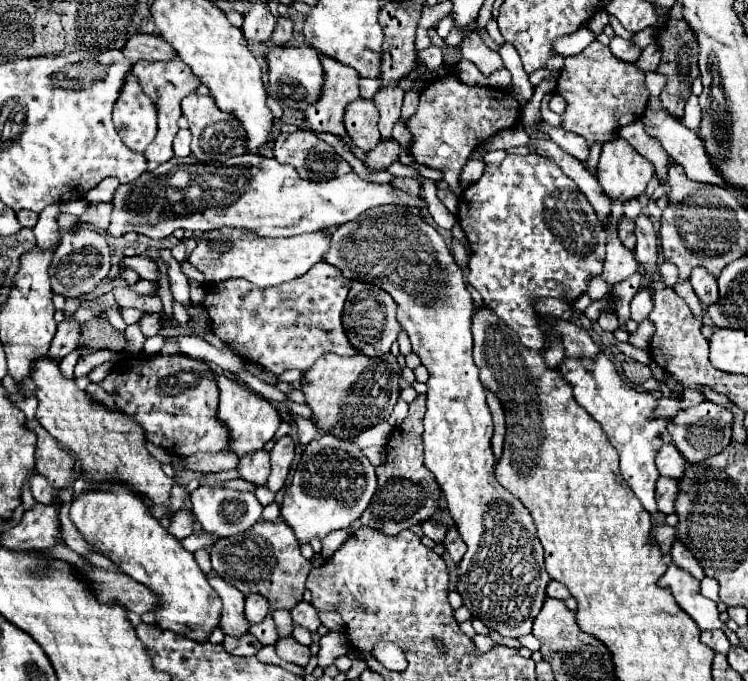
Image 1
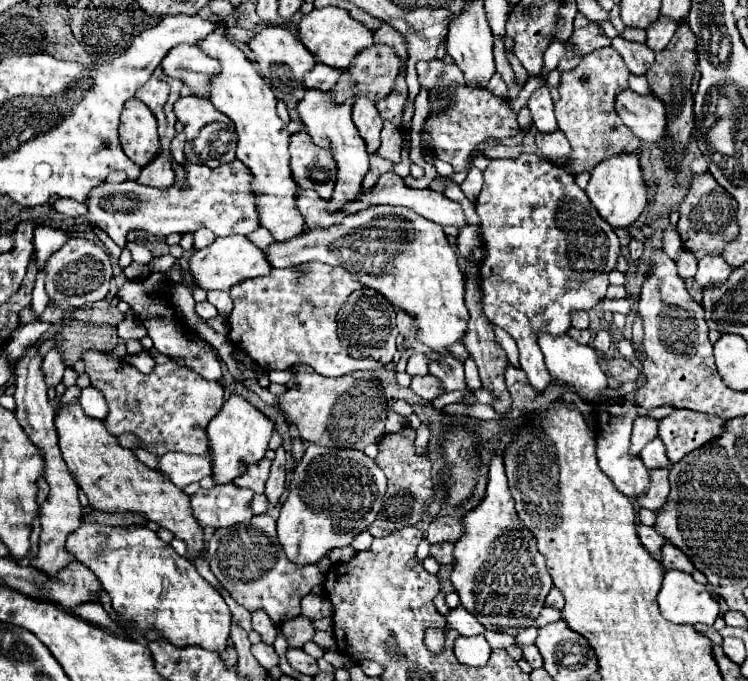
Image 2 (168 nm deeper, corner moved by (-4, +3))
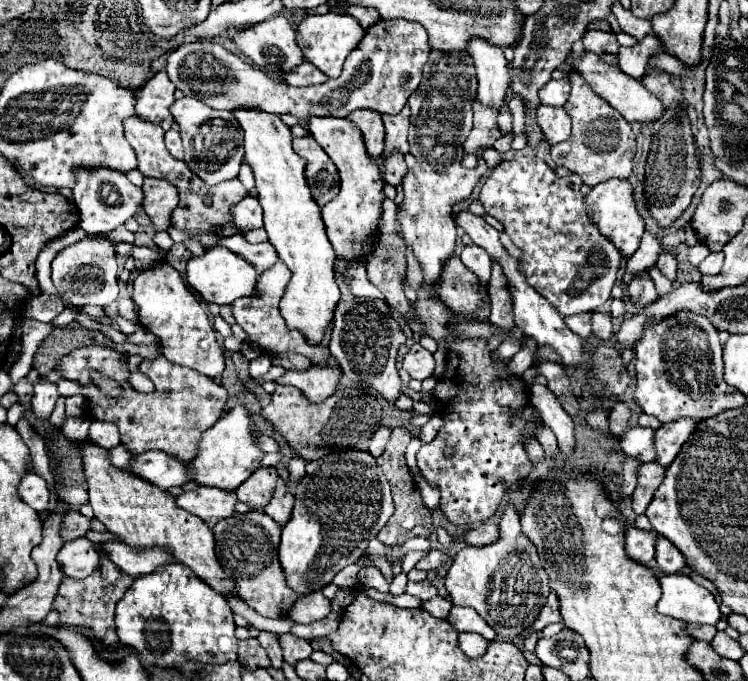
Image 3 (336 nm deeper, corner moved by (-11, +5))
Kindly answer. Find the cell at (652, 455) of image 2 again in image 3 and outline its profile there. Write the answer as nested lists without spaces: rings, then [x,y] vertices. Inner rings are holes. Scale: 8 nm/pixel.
[[[630,428],[620,436],[620,452],[626,458],[634,458],[638,462],[654,462],[656,452],[652,446],[654,430],[652,428]]]

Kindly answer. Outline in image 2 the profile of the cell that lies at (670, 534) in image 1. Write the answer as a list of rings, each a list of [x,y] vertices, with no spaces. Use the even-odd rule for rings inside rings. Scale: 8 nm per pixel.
[[[639,524],[637,532],[639,532],[639,538],[641,538],[641,544],[643,544],[655,558],[659,558],[659,556],[661,556],[661,548],[663,548],[663,544],[667,542],[665,536],[659,534],[653,526],[643,526],[643,524]]]

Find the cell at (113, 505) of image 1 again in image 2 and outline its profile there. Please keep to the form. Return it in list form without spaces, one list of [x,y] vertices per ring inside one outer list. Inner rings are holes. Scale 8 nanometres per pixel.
[[[83,522],[75,532],[71,532],[71,534],[67,536],[67,548],[69,548],[69,552],[73,552],[75,560],[83,562],[89,570],[93,570],[93,574],[95,574],[95,576],[99,578],[99,582],[103,584],[103,590],[111,596],[113,608],[115,608],[119,614],[123,614],[125,620],[137,622],[137,628],[139,628],[143,640],[147,640],[147,642],[149,642],[149,640],[159,640],[159,634],[161,634],[163,638],[169,638],[169,642],[171,642],[171,644],[177,644],[177,646],[197,644],[197,646],[201,646],[201,648],[205,648],[205,650],[217,650],[217,652],[221,652],[221,648],[227,648],[229,626],[231,626],[231,612],[229,612],[229,608],[227,608],[223,596],[221,596],[205,578],[199,576],[199,572],[195,570],[195,566],[193,566],[193,562],[191,562],[189,558],[179,556],[167,542],[163,542],[163,540],[157,536],[157,532],[153,532],[153,530],[149,530],[147,526],[141,526],[141,524],[131,524],[131,526],[107,526],[107,524]]]

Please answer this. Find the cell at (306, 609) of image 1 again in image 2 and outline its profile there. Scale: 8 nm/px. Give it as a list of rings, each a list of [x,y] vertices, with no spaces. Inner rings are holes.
[[[299,614],[297,618],[287,620],[287,622],[281,626],[281,632],[287,636],[289,646],[301,648],[305,642],[313,640],[313,636],[315,636],[315,626],[313,626],[313,620],[311,620],[311,618],[305,618],[305,616]]]

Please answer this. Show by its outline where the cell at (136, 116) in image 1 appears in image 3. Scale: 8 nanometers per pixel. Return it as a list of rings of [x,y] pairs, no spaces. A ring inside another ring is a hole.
[[[130,116],[124,122],[124,136],[130,142],[130,146],[136,152],[138,158],[138,170],[148,176],[148,178],[164,178],[170,184],[174,184],[178,188],[180,194],[180,202],[178,208],[172,214],[172,226],[184,232],[200,232],[200,234],[218,234],[218,236],[232,236],[236,234],[236,230],[222,230],[226,224],[232,224],[232,206],[238,204],[242,198],[248,196],[248,190],[240,184],[238,178],[234,180],[226,180],[222,184],[216,186],[208,186],[206,182],[202,182],[196,174],[192,174],[186,166],[186,162],[176,160],[168,154],[166,146],[164,146],[164,130],[160,130],[160,126],[144,122],[142,118]],[[204,196],[212,198],[212,204],[206,206],[204,204]]]

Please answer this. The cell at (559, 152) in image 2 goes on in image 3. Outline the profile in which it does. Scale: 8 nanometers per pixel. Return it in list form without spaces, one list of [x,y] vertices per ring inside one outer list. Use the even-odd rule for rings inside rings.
[[[538,106],[538,122],[548,144],[558,144],[570,136],[570,116],[564,108]]]

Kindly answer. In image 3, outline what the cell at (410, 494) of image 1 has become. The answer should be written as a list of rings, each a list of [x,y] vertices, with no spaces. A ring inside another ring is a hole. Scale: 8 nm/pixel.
[[[394,428],[392,430],[392,436],[388,440],[388,446],[384,450],[384,454],[376,460],[378,466],[382,468],[384,476],[388,478],[390,486],[392,486],[392,498],[394,498],[394,514],[390,516],[390,520],[386,522],[386,526],[378,532],[378,540],[386,546],[386,548],[392,548],[392,546],[400,546],[404,544],[406,540],[410,538],[428,538],[432,534],[432,512],[424,506],[422,502],[422,496],[416,492],[416,486],[414,486],[414,478],[406,466],[406,460],[404,460],[404,450],[408,446],[408,442],[412,440],[412,434],[406,430],[406,428]]]

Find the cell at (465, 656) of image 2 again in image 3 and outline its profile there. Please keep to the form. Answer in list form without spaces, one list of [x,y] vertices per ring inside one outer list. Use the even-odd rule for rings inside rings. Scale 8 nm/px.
[[[460,632],[458,644],[464,650],[464,654],[468,654],[468,656],[480,656],[488,648],[488,640],[482,638],[480,634],[474,634],[474,632]]]

